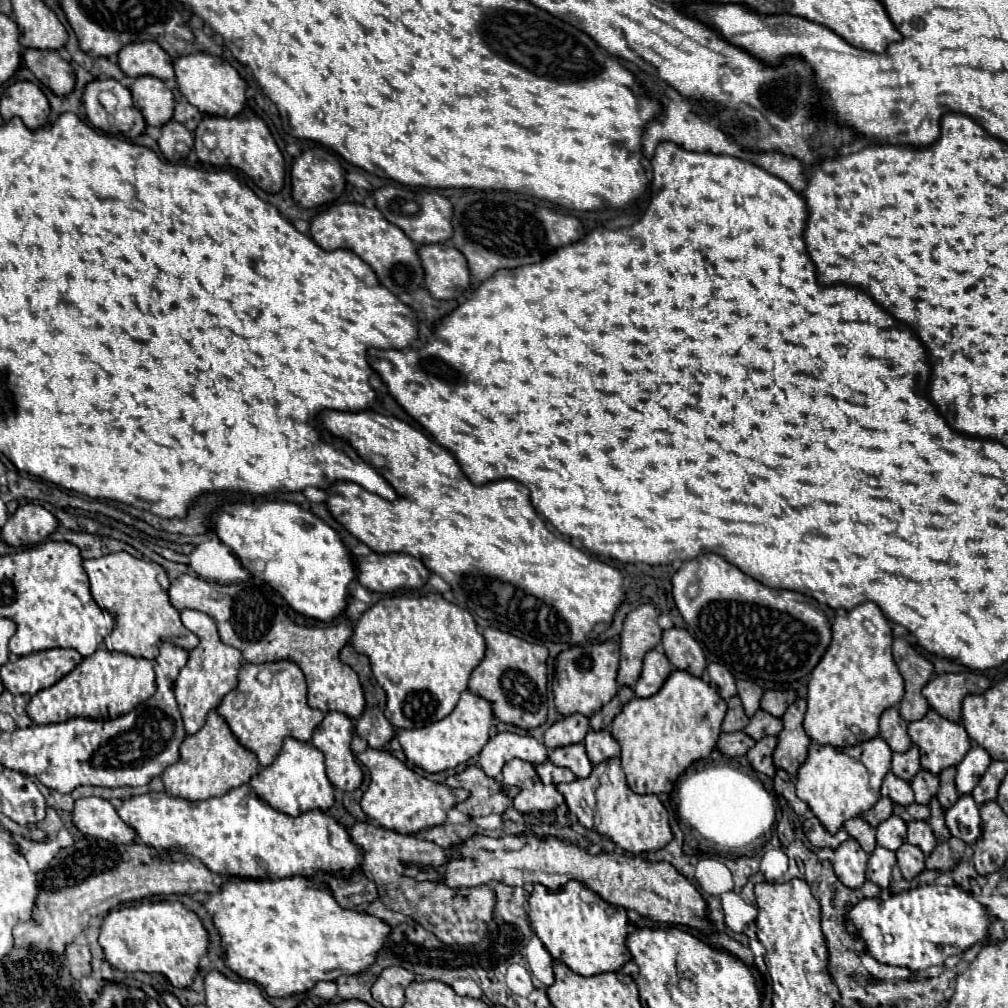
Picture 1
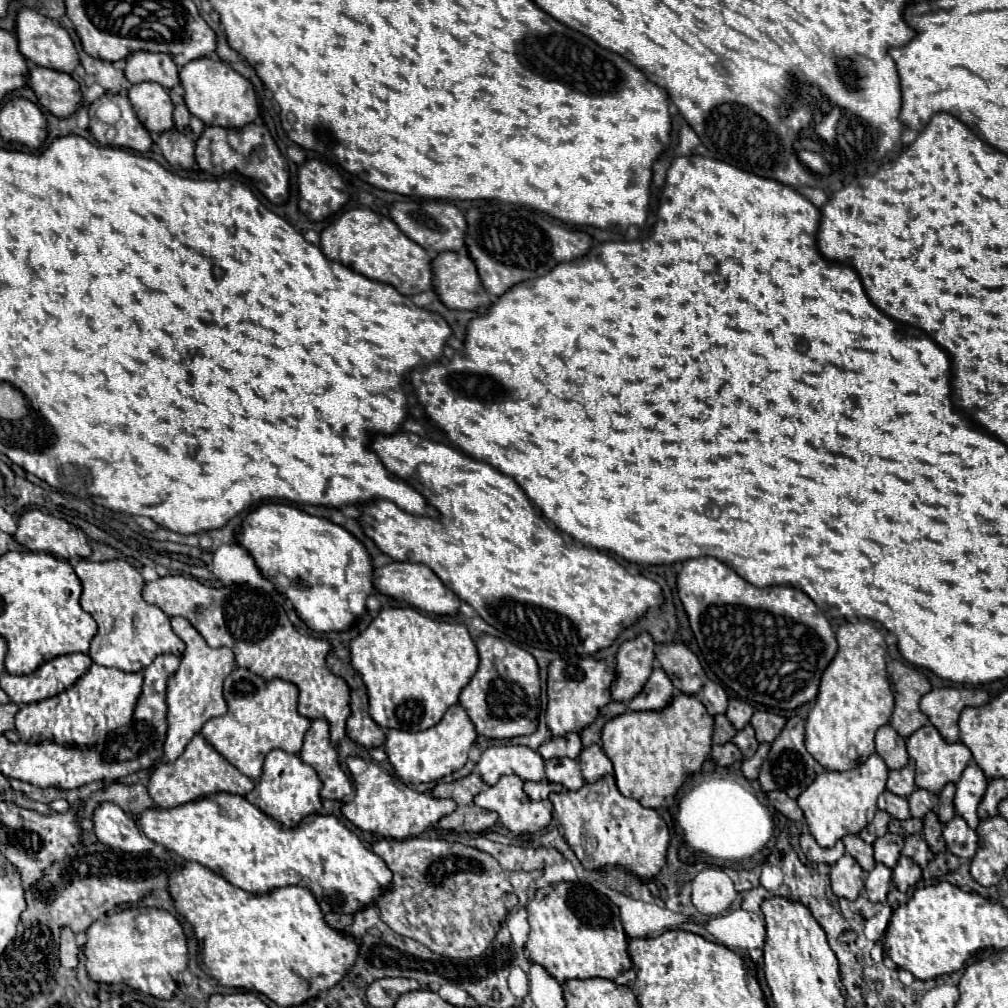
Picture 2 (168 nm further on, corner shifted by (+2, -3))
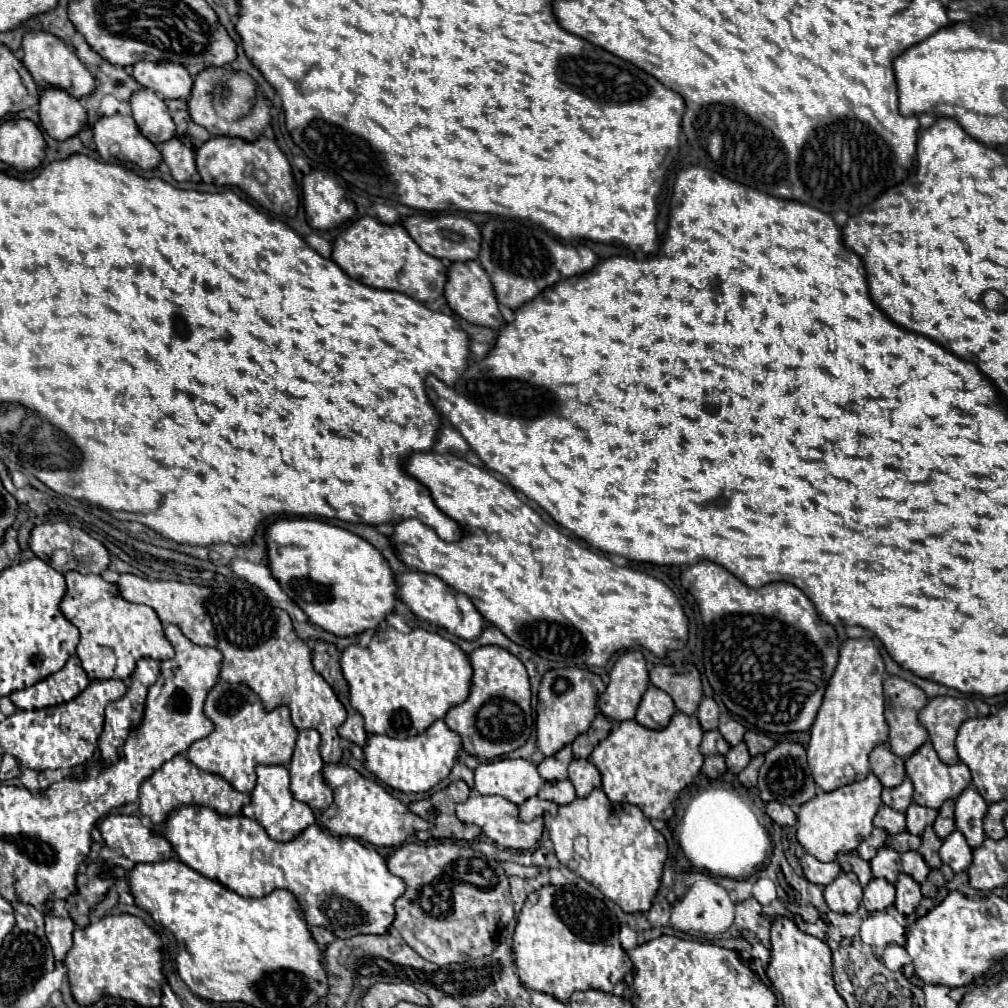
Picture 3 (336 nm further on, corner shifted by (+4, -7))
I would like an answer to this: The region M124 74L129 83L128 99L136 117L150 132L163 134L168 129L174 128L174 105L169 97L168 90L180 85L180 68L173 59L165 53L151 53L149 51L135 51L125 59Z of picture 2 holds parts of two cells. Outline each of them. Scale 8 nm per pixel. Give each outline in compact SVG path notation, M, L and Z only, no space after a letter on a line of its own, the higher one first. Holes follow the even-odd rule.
M135 51L125 59L124 74L129 85L144 82L154 82L164 89L180 85L180 68L173 59L165 53Z
M144 82L129 85L127 89L133 112L147 131L163 134L174 128L174 105L162 85Z

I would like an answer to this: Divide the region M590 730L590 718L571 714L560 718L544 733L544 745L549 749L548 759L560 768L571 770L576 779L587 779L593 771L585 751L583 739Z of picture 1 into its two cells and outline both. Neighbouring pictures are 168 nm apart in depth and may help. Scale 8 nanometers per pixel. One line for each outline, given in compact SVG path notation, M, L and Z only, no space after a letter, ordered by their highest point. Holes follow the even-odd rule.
M571 714L560 718L544 733L544 745L554 749L583 743L590 730L590 718L583 714Z
M583 743L550 749L548 759L557 767L571 770L576 779L587 779L593 771L594 764L589 761Z

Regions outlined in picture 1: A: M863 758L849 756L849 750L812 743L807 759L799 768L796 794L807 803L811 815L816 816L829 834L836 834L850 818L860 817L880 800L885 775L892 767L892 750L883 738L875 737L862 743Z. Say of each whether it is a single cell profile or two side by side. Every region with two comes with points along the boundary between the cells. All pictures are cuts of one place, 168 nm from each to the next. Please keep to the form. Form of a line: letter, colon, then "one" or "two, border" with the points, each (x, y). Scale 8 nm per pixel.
A: one

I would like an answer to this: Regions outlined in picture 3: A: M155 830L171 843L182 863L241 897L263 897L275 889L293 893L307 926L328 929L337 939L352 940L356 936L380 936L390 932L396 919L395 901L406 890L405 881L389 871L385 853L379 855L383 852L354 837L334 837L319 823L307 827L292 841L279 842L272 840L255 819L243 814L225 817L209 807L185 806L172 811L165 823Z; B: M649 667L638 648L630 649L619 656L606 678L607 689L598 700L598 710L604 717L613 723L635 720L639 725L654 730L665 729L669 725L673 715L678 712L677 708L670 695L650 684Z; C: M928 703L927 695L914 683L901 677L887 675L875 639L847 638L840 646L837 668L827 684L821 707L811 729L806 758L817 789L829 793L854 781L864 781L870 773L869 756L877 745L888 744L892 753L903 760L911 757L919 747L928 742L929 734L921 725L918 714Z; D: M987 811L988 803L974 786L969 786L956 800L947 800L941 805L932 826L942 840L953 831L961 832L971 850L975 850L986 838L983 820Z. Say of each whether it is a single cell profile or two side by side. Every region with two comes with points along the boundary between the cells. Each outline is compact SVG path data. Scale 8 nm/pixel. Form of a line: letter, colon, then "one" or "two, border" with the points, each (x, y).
A: one
B: two, border (650, 684), (640, 698), (633, 717), (634, 719)
C: two, border (887, 675), (883, 679), (882, 689), (885, 703), (883, 713), (888, 726), (888, 743)
D: two, border (955, 800), (953, 820), (956, 829)

